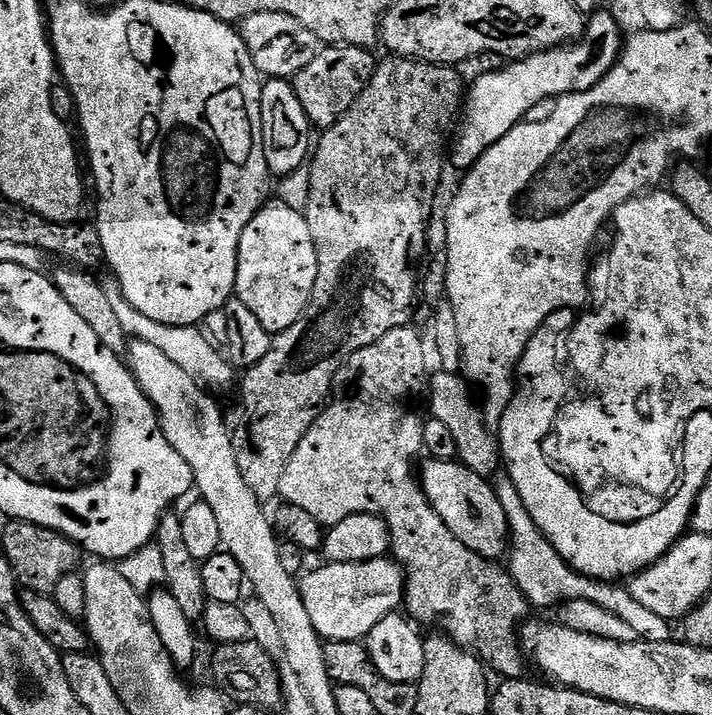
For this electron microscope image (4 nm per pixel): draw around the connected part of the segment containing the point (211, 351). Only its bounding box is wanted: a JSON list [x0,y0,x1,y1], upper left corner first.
[102,278,234,389]

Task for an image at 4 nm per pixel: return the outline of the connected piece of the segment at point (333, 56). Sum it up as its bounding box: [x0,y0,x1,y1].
[294,46,377,130]

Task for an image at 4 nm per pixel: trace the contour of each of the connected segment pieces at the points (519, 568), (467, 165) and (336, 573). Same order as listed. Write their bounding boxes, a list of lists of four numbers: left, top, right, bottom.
[[495,478,673,646],[451,14,622,170],[302,559,404,646]]

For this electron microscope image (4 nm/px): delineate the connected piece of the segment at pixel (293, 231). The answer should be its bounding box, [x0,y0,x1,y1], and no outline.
[234,206,318,334]

